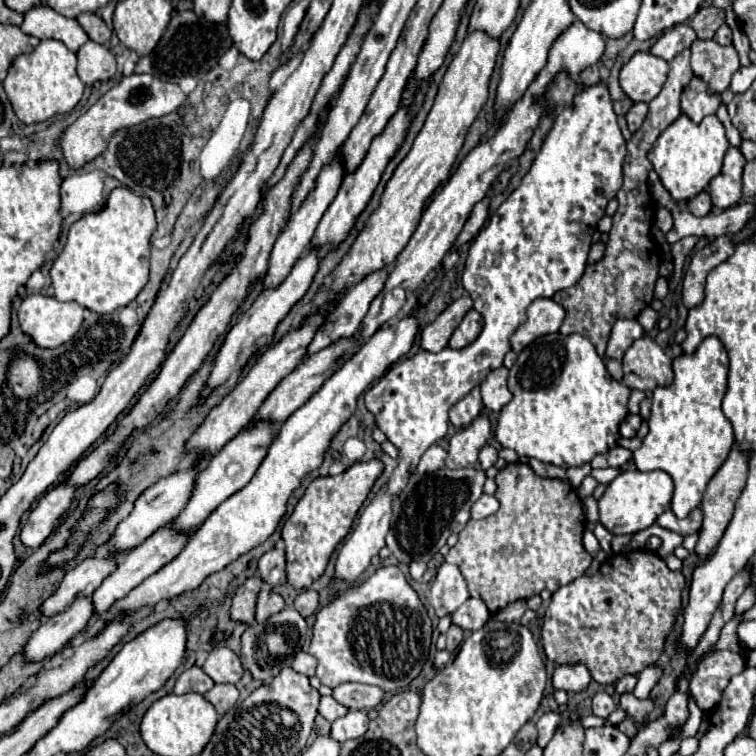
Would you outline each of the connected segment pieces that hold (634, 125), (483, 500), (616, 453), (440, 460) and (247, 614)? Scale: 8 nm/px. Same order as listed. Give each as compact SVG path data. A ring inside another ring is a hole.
M636 102L636 104L628 110L626 122L628 122L630 132L636 132L636 130L642 126L646 114L648 114L648 104L646 104L646 102Z
M482 494L470 508L470 518L474 520L480 520L480 518L486 518L486 516L492 516L496 510L498 510L498 500L494 496L488 496L488 494Z
M616 446L616 448L612 448L612 450L608 452L608 464L610 464L612 468L624 466L630 458L632 458L632 452L626 450L626 448L620 448L620 446Z
M432 444L420 458L420 464L418 464L418 472L420 474L426 474L426 472L432 472L432 470L440 470L444 466L444 460L446 460L446 450L438 444Z
M258 576L248 578L234 594L232 598L232 610L230 616L232 620L252 624L254 622L254 612L256 612L256 596L262 588L262 580Z

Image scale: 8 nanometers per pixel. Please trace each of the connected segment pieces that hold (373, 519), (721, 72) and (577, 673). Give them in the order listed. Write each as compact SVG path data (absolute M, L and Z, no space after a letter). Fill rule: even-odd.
M382 486L380 492L374 496L374 500L358 516L354 530L342 542L342 548L340 548L340 554L336 560L336 574L334 574L336 578L354 582L370 566L372 556L376 556L380 552L380 548L386 544L384 538L386 538L386 532L390 530L390 522L392 522L392 500L394 500L394 496L386 492L386 486Z
M694 40L690 46L692 70L708 82L712 92L724 92L730 86L732 74L740 68L738 52L730 46L720 46L714 40Z
M562 664L554 670L554 688L566 692L580 692L590 684L590 672L584 664Z

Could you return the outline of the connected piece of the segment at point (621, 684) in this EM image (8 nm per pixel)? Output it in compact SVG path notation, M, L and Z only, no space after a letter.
M626 674L624 678L620 678L620 680L616 682L616 692L618 692L618 694L632 692L632 690L634 690L634 686L636 686L636 682L638 682L638 678L636 678L636 676L632 676L632 674Z

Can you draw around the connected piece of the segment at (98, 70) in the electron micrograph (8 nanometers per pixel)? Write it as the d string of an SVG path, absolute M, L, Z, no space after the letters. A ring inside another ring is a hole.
M88 40L84 46L80 46L76 56L78 56L78 76L86 86L92 86L94 82L106 82L116 72L114 54L98 42Z

